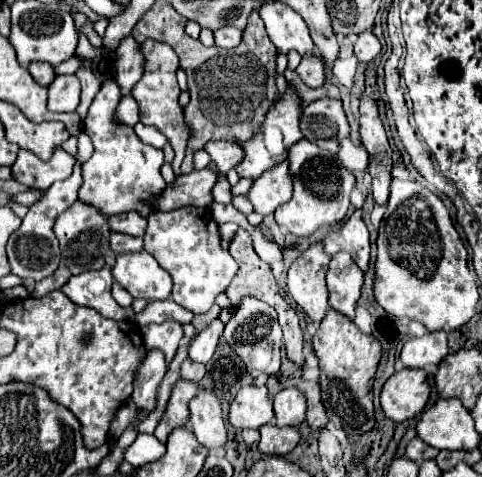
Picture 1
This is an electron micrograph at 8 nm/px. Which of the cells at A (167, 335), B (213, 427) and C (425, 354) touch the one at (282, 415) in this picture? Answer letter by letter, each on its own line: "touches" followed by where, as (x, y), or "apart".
A: apart
B: apart
C: apart

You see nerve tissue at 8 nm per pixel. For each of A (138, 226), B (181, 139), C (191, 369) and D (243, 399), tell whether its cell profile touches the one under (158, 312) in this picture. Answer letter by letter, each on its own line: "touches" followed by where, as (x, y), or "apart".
A: apart
B: apart
C: apart
D: apart

